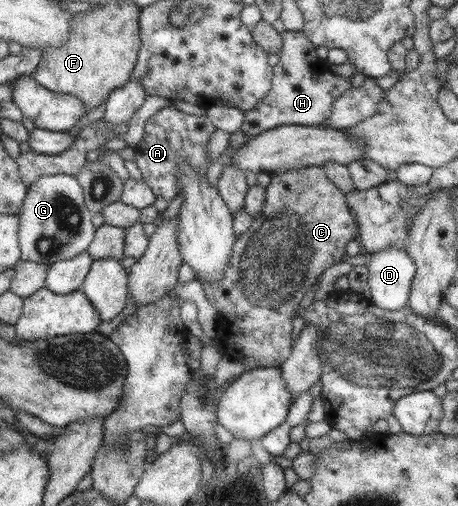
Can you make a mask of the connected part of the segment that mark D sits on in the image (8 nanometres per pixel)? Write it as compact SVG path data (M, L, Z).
M390 245L369 253L367 285L370 301L377 308L396 312L402 310L410 298L415 263L406 250Z

